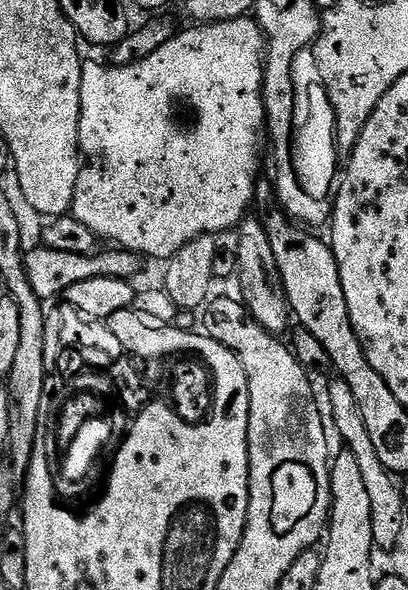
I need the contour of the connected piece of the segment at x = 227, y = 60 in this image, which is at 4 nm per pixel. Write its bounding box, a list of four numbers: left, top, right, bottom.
[71,16,266,258]

